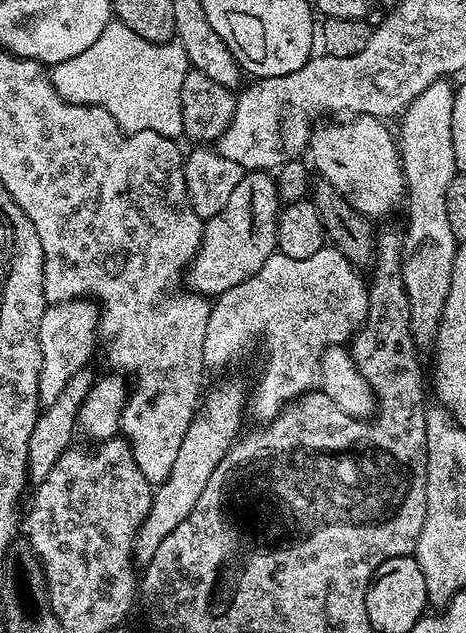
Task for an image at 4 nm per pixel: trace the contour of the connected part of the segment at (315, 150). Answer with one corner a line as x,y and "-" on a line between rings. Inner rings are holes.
355,116
343,119
338,124
319,123
310,134
309,155
314,155
313,171
331,184
360,214
369,218
386,216
398,203
403,203
406,180
402,177
402,157
398,150
395,133
385,128
377,116

